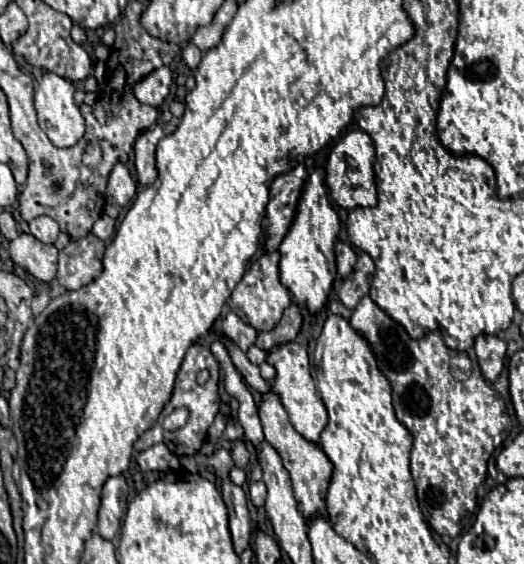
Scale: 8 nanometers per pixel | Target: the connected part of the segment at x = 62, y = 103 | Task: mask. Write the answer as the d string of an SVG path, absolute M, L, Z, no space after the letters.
M45 72L43 80L39 82L39 86L35 90L35 108L37 108L37 116L39 116L39 126L43 128L47 138L57 148L71 148L85 134L85 120L79 112L79 106L73 102L73 94L75 94L75 86L67 78L61 78L53 72Z

